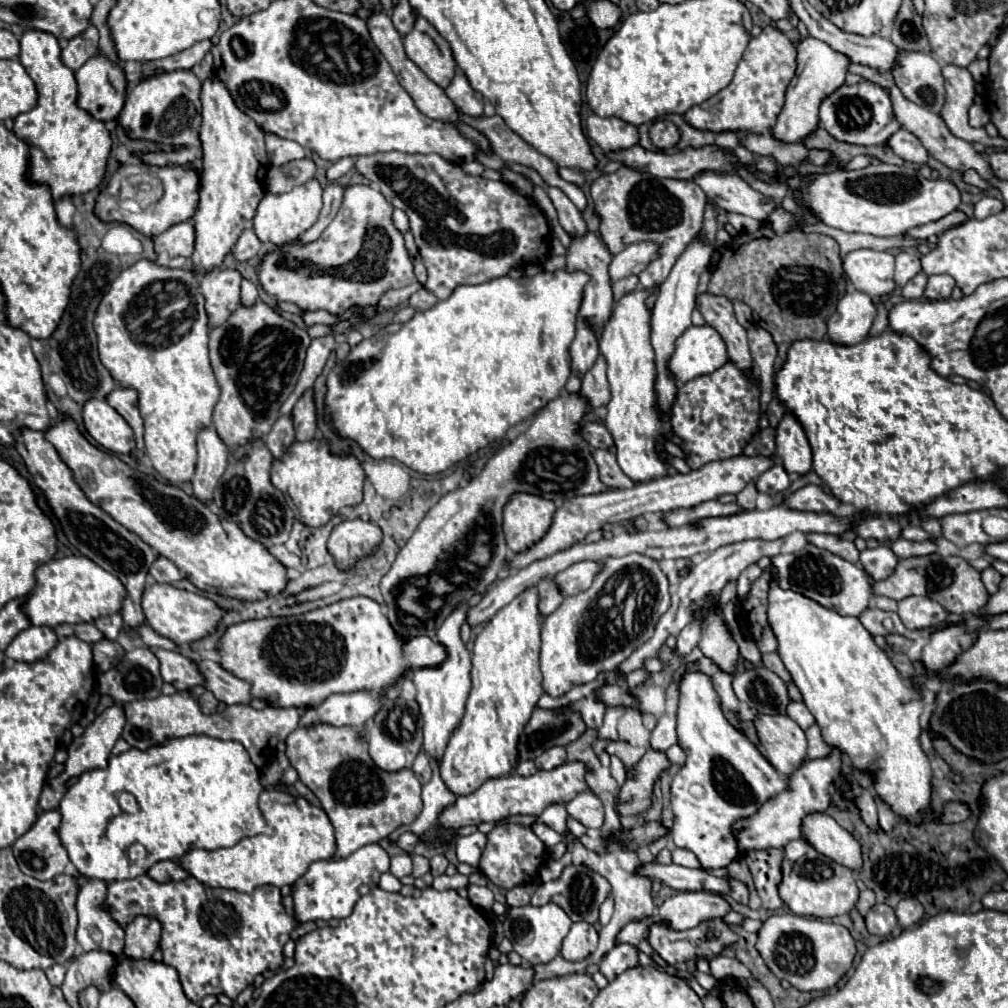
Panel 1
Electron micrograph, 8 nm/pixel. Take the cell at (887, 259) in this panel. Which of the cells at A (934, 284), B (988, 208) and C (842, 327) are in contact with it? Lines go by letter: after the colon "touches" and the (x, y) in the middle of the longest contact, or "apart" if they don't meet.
A: apart
B: apart
C: touches (864, 292)

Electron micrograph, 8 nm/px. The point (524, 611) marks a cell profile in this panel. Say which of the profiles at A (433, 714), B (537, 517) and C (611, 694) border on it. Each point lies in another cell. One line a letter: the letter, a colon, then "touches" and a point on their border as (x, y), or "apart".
A: touches (464, 704)
B: apart
C: apart

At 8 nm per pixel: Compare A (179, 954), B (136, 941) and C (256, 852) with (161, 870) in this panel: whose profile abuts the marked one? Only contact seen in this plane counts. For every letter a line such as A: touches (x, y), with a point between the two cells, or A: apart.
A: touches (165, 882)
B: apart
C: touches (181, 867)

